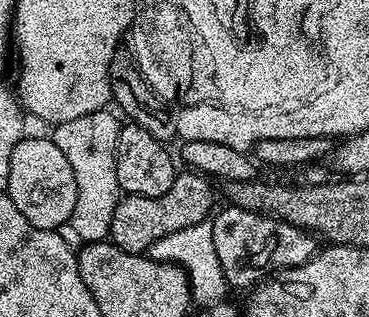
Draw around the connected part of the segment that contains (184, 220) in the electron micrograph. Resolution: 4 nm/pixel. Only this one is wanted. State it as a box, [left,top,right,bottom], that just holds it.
[110,171,215,254]

